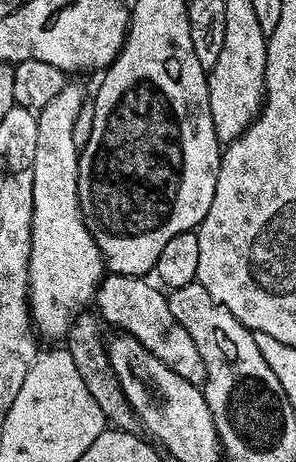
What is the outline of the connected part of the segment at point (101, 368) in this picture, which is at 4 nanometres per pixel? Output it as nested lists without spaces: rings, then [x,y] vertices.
[[[87,310],[77,313],[63,337],[64,345],[71,354],[71,358],[74,359],[79,376],[87,390],[90,391],[91,398],[95,399],[99,410],[103,412],[106,423],[116,431],[140,435],[144,431],[141,420],[135,414],[134,408],[127,402],[126,395],[123,394],[122,387],[119,386],[118,379],[111,370],[108,347],[105,338],[101,336],[99,326],[101,327],[100,321],[94,313]]]

